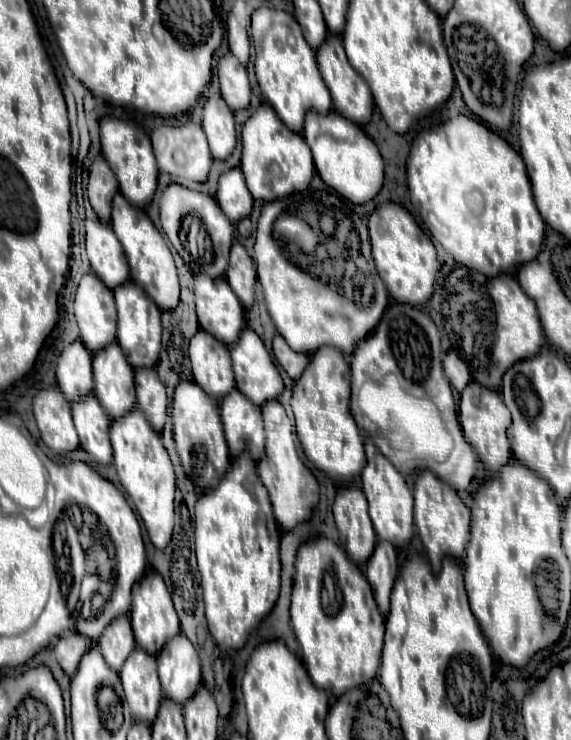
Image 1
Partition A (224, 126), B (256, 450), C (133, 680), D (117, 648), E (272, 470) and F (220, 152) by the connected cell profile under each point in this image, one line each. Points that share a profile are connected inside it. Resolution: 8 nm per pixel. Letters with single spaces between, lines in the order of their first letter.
A F
B
C
D
E

